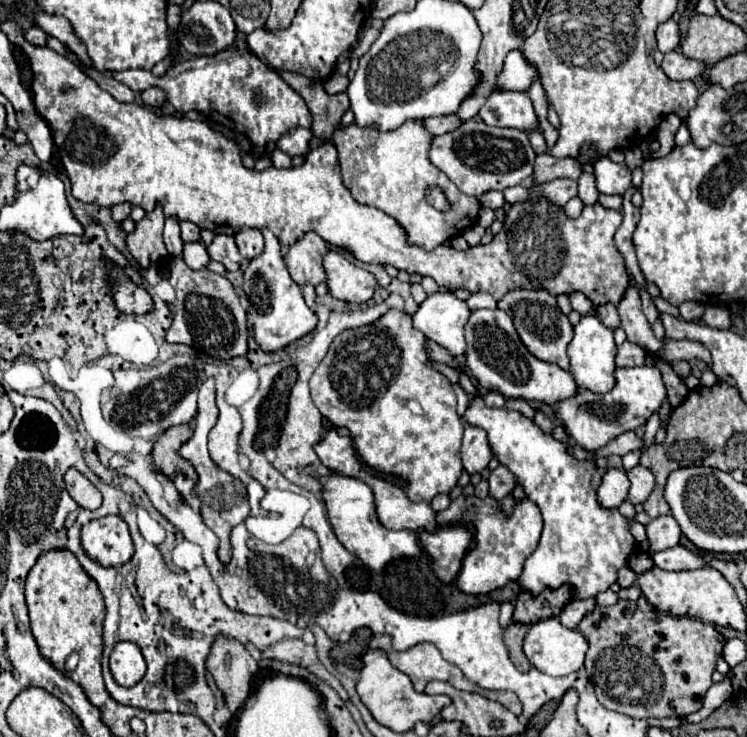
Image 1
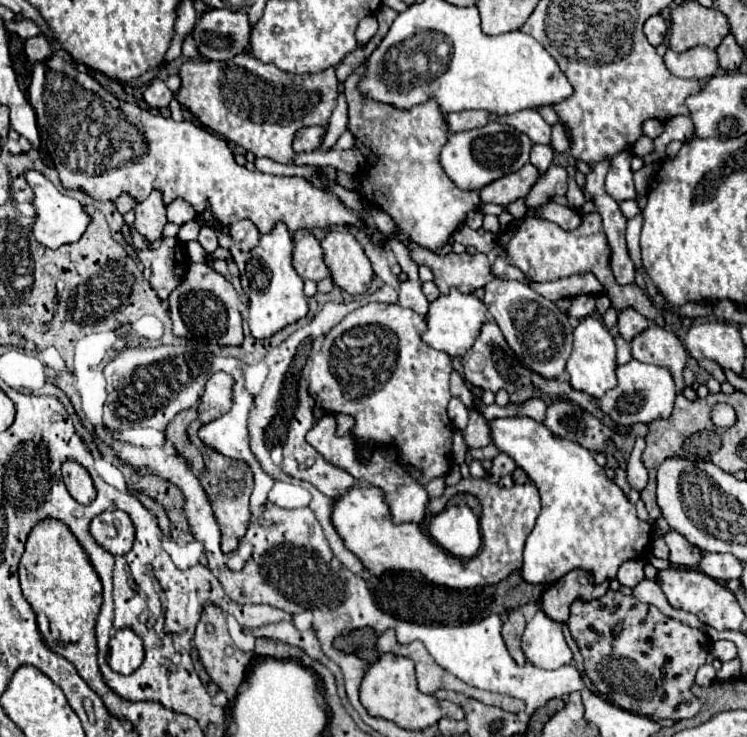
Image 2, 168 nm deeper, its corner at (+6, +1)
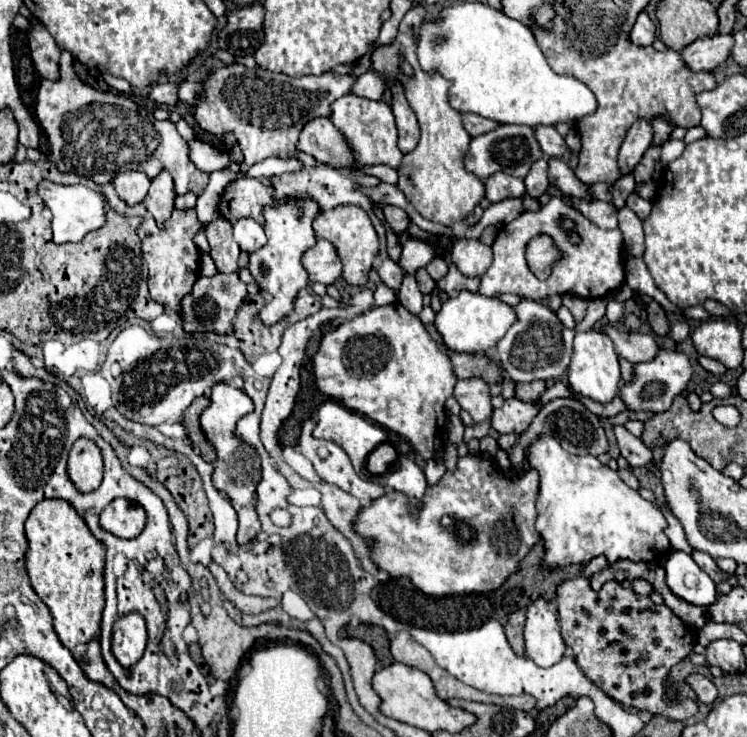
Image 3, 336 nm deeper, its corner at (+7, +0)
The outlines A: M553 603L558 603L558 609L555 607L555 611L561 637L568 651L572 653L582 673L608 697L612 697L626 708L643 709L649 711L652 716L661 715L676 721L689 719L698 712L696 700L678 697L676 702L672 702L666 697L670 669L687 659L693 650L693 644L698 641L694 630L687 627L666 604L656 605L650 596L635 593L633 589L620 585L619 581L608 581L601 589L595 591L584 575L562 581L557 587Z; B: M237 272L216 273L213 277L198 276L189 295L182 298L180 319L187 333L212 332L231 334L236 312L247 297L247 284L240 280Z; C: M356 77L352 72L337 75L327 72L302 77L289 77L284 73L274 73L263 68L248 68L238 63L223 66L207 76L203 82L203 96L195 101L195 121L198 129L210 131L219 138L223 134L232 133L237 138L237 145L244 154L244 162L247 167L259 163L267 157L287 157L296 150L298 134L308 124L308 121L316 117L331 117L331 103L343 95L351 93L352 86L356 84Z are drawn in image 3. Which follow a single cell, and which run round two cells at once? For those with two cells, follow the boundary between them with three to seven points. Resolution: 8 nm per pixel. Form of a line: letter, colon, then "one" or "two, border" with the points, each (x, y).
A: one
B: one
C: one

